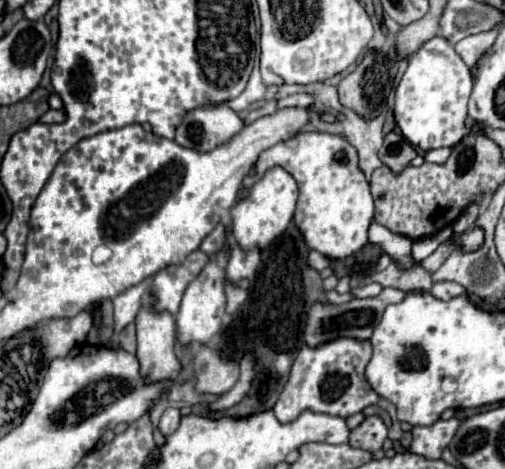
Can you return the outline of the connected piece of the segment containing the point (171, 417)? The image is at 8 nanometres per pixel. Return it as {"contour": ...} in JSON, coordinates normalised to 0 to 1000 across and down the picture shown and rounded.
{"contour":[[[337,868],[337,872],[325,876],[325,885],[321,885],[313,910],[317,910],[321,928],[337,928],[337,923],[352,910],[352,902],[356,902],[356,876],[345,872],[345,868]]]}

